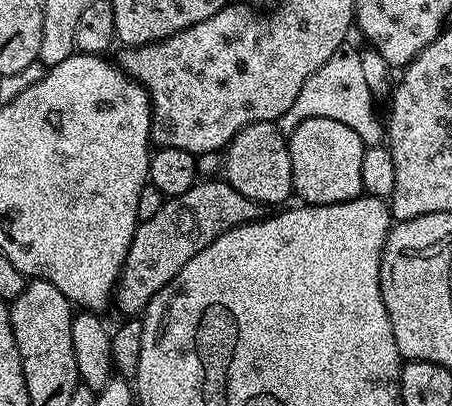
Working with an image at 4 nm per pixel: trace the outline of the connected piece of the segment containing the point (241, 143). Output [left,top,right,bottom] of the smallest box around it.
[224,121,292,207]

